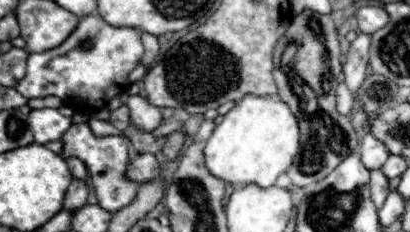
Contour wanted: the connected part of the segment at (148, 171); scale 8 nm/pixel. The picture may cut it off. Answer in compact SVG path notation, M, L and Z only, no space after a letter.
M139 154L127 166L127 178L133 182L151 182L161 174L161 164L153 154Z

